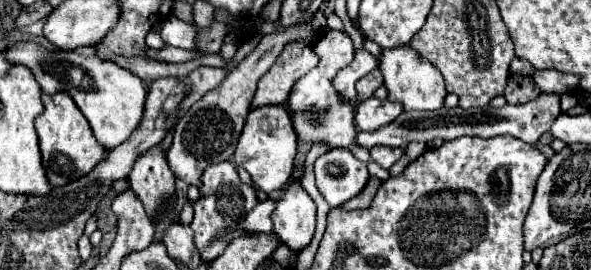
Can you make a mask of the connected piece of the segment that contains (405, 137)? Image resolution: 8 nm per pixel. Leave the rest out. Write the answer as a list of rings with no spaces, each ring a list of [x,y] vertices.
[[[542,93],[538,99],[524,103],[524,105],[506,105],[502,109],[494,109],[494,107],[484,107],[484,109],[436,109],[436,111],[410,111],[410,113],[402,113],[394,123],[374,131],[374,133],[366,133],[366,131],[358,131],[356,135],[356,143],[372,149],[374,145],[390,145],[390,147],[406,147],[412,141],[422,141],[422,143],[430,143],[434,139],[442,139],[442,141],[454,141],[458,137],[470,135],[470,137],[496,137],[496,135],[512,135],[518,137],[530,145],[534,145],[538,141],[538,137],[542,133],[546,133],[552,125],[552,121],[560,115],[560,101],[558,95],[548,95]]]

